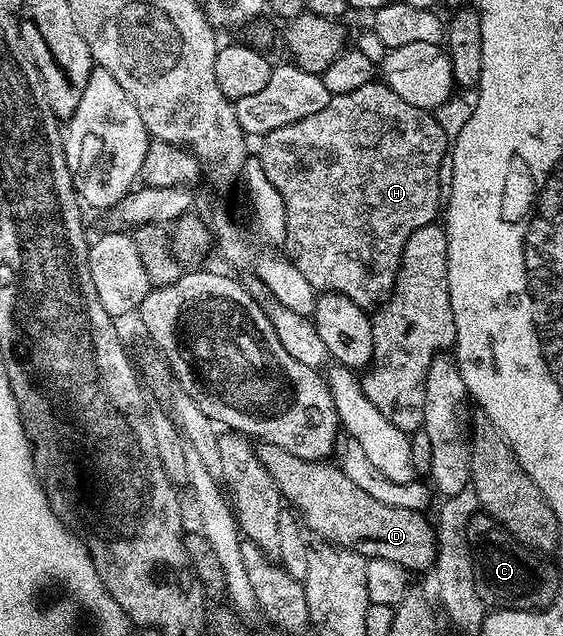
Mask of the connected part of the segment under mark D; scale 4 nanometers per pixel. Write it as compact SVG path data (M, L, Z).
M272 448L267 452L271 453L262 454L263 464L275 480L280 498L296 505L294 508L301 514L302 524L308 530L311 528L318 540L352 549L368 559L380 557L395 561L408 571L430 570L434 566L436 530L430 524L427 526L422 512L377 503L373 495L365 495L336 464L327 465L326 460L306 461L284 449Z

